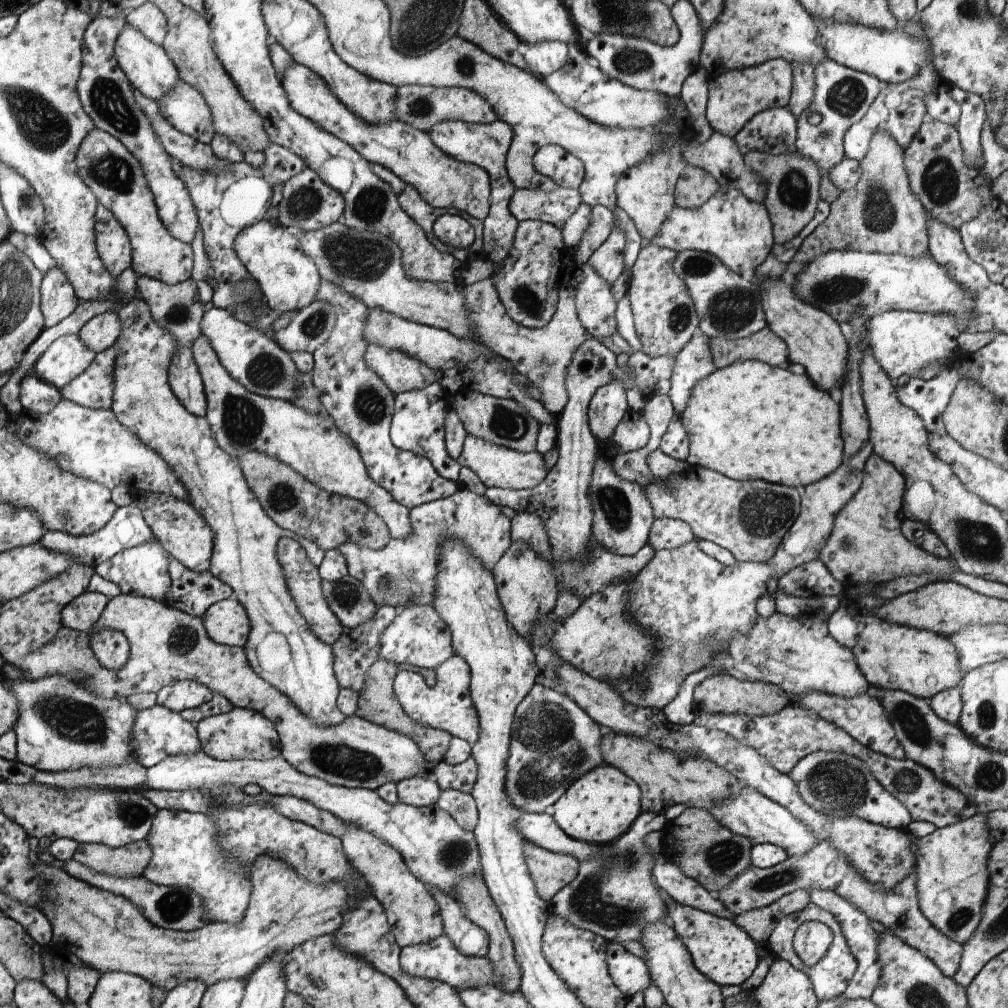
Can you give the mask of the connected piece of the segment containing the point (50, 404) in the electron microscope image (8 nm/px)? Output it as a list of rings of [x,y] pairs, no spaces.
[[[34,374],[26,376],[20,386],[20,402],[27,412],[51,412],[62,399],[59,390]]]

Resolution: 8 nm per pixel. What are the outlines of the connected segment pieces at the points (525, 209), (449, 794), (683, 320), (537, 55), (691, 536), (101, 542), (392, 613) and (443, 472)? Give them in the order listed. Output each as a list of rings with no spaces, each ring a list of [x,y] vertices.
[[[560,187],[552,192],[516,189],[510,210],[519,222],[533,219],[552,224],[562,230],[564,222],[579,211],[583,204],[578,189]]]
[[[444,790],[437,806],[451,814],[463,829],[470,832],[475,830],[478,823],[478,812],[471,794],[465,794],[458,790]]]
[[[651,243],[640,250],[632,268],[627,294],[632,304],[636,334],[647,356],[678,355],[699,329],[701,321],[688,293],[687,282],[675,272],[677,255],[674,250]]]
[[[562,42],[524,43],[524,57],[530,73],[546,78],[567,63],[567,46]]]
[[[656,519],[651,528],[650,547],[655,551],[682,548],[692,540],[697,540],[694,530],[681,519]]]
[[[131,503],[129,506],[121,507],[107,527],[102,528],[100,531],[76,537],[66,532],[50,530],[39,541],[39,544],[46,545],[52,552],[64,552],[64,554],[72,556],[72,560],[76,560],[77,564],[86,564],[95,569],[98,564],[108,561],[122,550],[139,546],[144,542],[150,542],[152,536],[152,530],[146,524],[146,520],[142,515],[142,507],[138,503]]]
[[[383,605],[378,607],[377,615],[374,620],[356,630],[345,628],[343,636],[336,640],[331,646],[335,649],[335,672],[339,678],[339,684],[342,688],[352,688],[354,692],[362,694],[362,690],[367,687],[370,669],[380,660],[380,636],[387,630],[390,624],[395,622],[396,616],[399,615],[400,609],[394,606]]]
[[[439,380],[422,390],[399,393],[394,400],[391,440],[398,449],[427,457],[442,477],[459,483],[460,464],[448,455],[445,446],[445,417],[448,410],[453,407],[451,402],[451,396],[444,391]]]

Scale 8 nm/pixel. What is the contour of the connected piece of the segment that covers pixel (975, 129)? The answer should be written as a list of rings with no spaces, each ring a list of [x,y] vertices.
[[[955,85],[950,90],[950,96],[956,100],[961,110],[956,130],[964,150],[964,161],[968,166],[976,167],[976,162],[983,154],[981,146],[981,132],[987,119],[984,100],[980,96],[965,92]]]

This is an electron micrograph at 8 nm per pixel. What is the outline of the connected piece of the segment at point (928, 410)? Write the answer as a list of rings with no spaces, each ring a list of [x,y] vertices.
[[[955,366],[928,381],[911,377],[908,384],[897,388],[897,398],[922,418],[930,437],[943,436],[947,434],[943,413],[959,380],[960,374]]]

